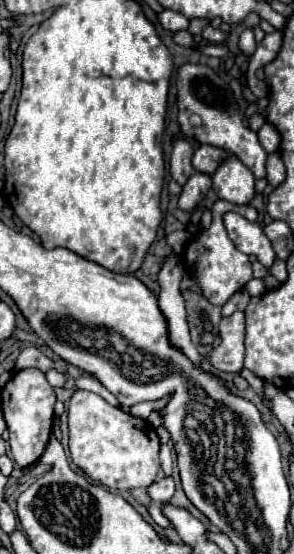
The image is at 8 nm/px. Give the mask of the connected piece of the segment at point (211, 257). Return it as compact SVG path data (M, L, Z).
M216 200L212 204L212 226L208 230L204 230L198 238L194 238L184 252L184 264L190 266L192 272L196 274L204 298L210 304L218 304L218 306L224 306L238 290L242 290L252 280L252 268L250 268L248 256L242 254L240 250L236 250L234 242L230 240L230 236L224 228L222 218L226 212L238 212L246 218L258 218L258 212L250 204L238 206L238 204L232 204L226 200Z

